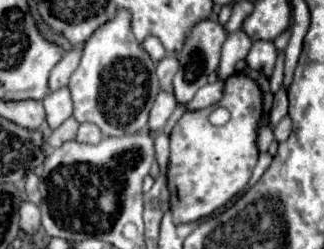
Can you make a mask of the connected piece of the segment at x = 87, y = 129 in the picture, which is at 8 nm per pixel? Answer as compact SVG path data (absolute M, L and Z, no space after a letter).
M83 123L83 125L79 127L79 131L77 131L77 141L79 141L79 143L97 145L101 139L103 139L103 135L101 135L99 127L93 125L93 123Z

